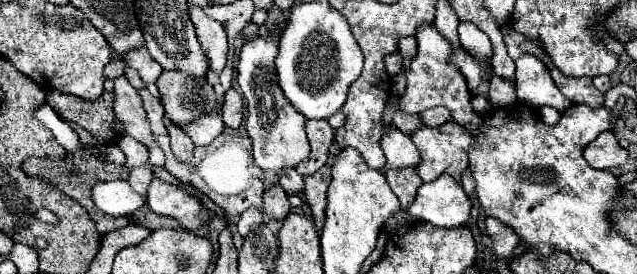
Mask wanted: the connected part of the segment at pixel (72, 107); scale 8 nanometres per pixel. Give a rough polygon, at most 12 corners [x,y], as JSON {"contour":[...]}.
{"contour":[[57,90],[47,104],[99,140],[117,142],[113,94],[81,100]]}

